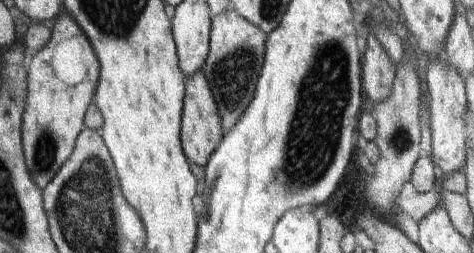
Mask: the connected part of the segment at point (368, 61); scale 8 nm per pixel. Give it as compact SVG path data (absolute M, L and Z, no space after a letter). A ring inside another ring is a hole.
M370 32L367 49L362 55L362 89L372 101L385 101L391 95L395 77L396 65L393 65L387 51Z

